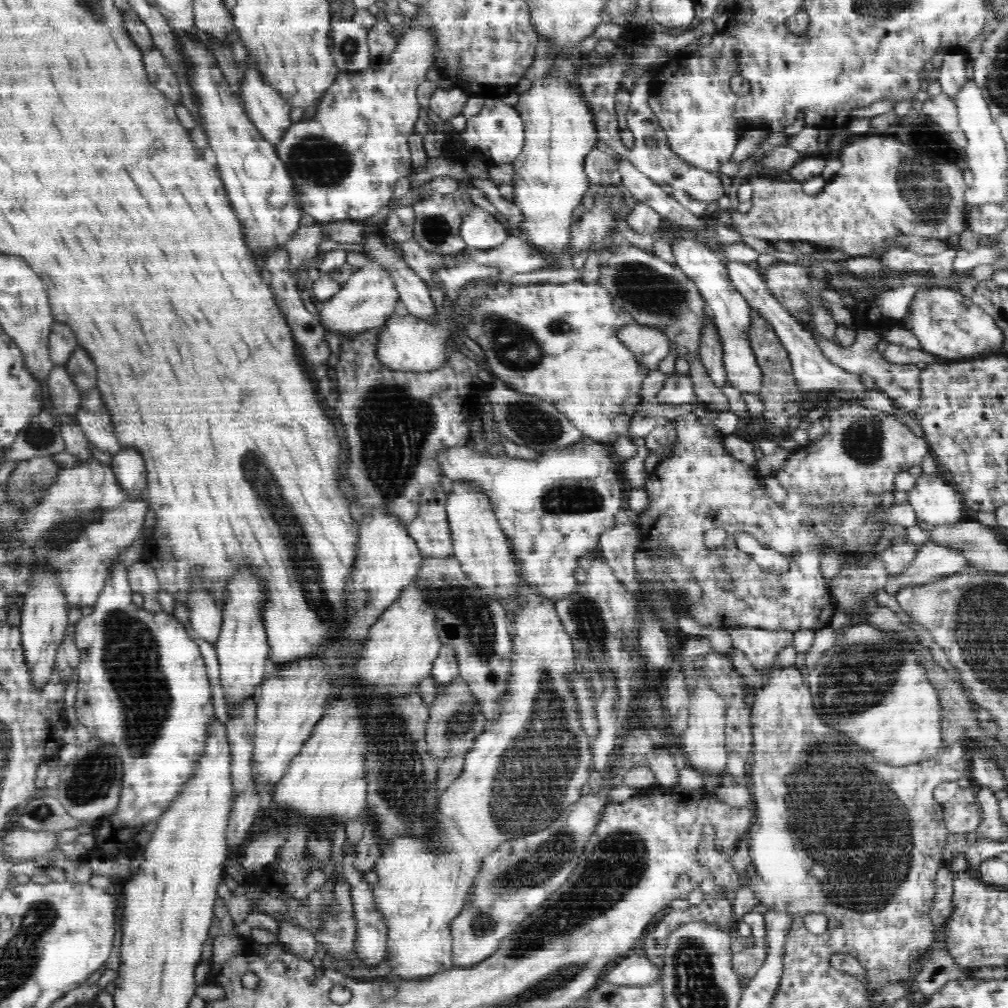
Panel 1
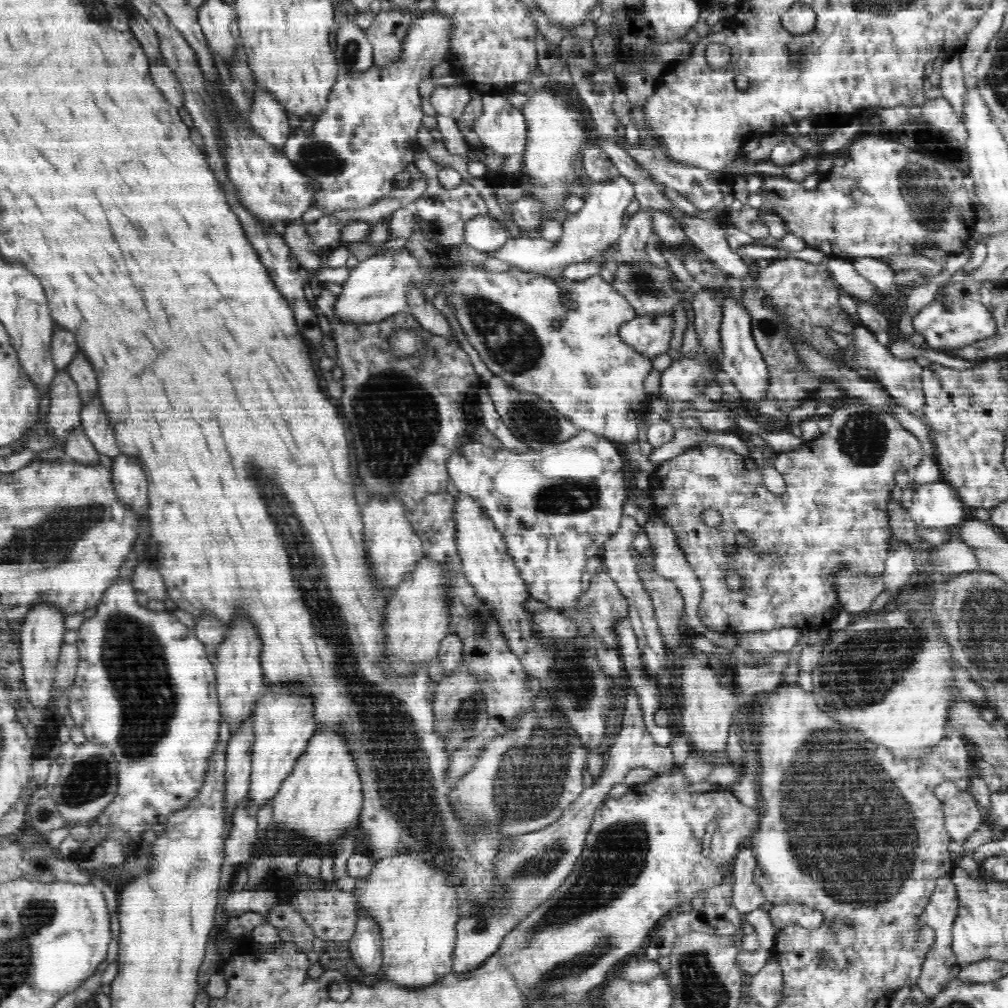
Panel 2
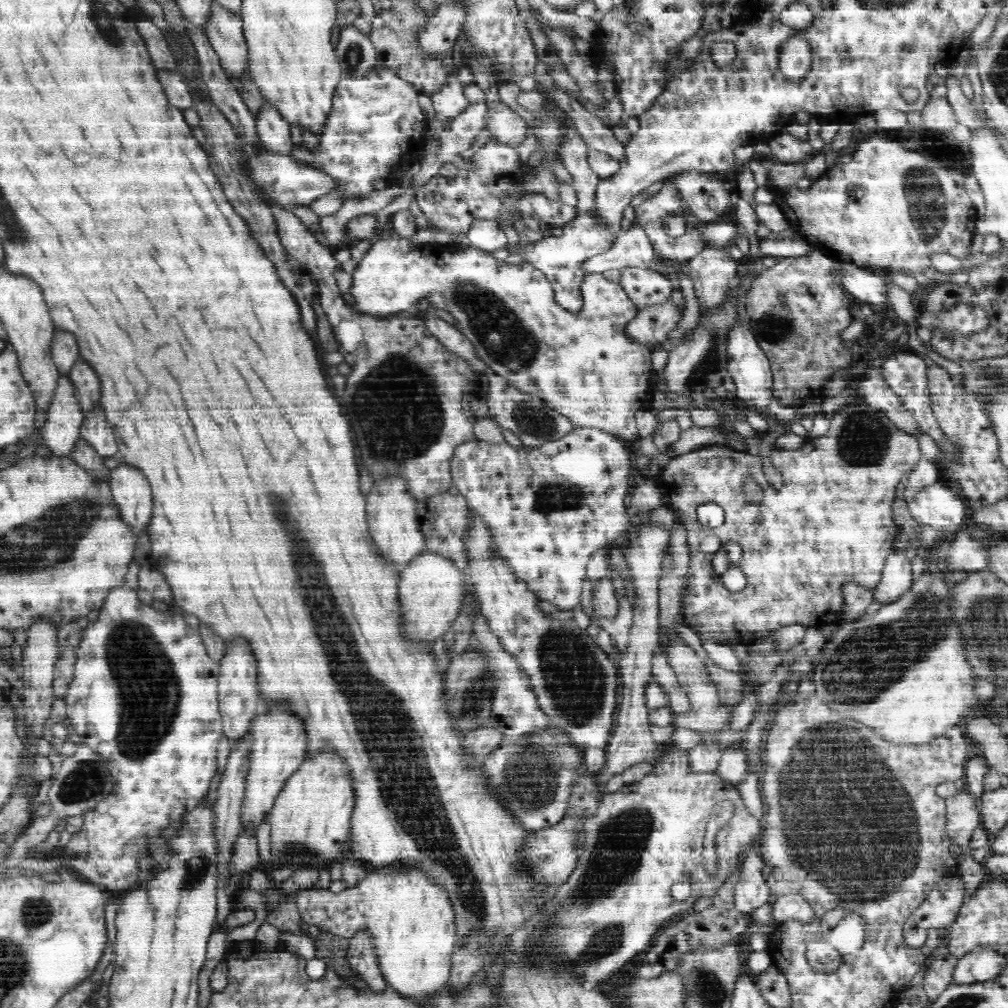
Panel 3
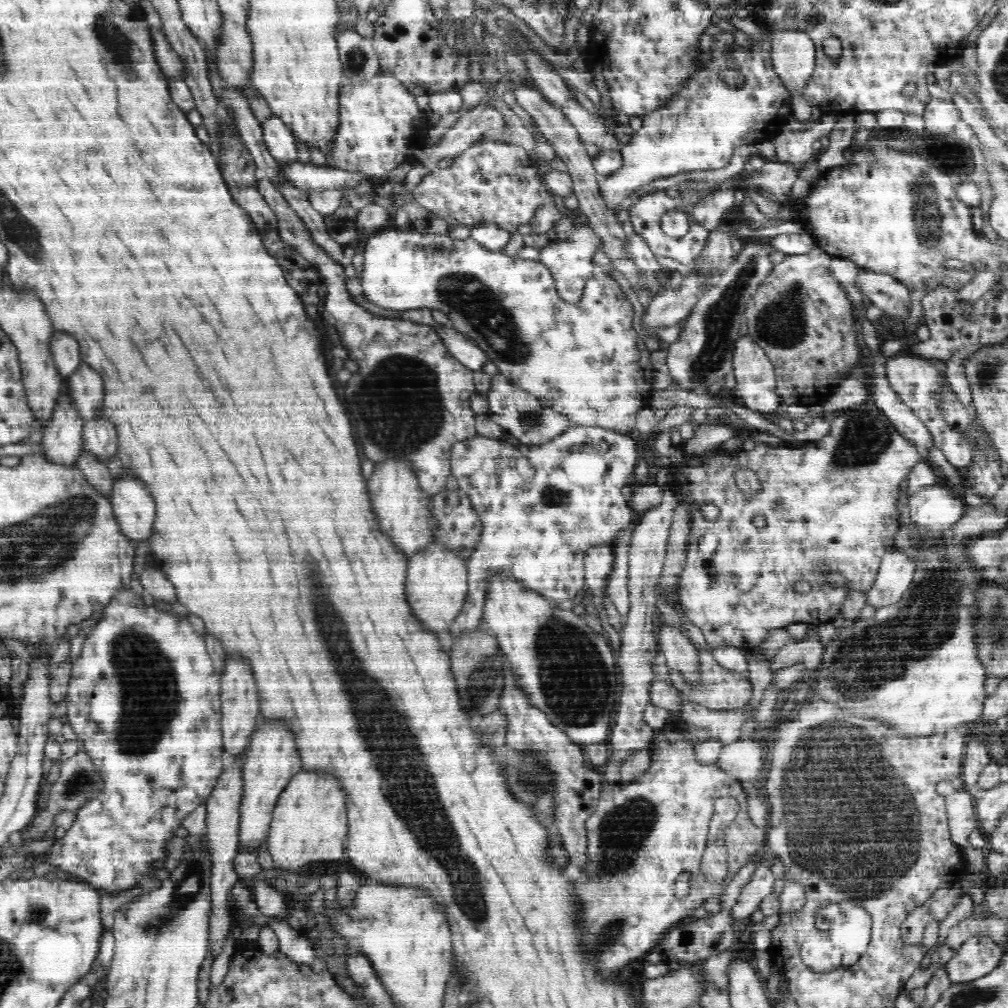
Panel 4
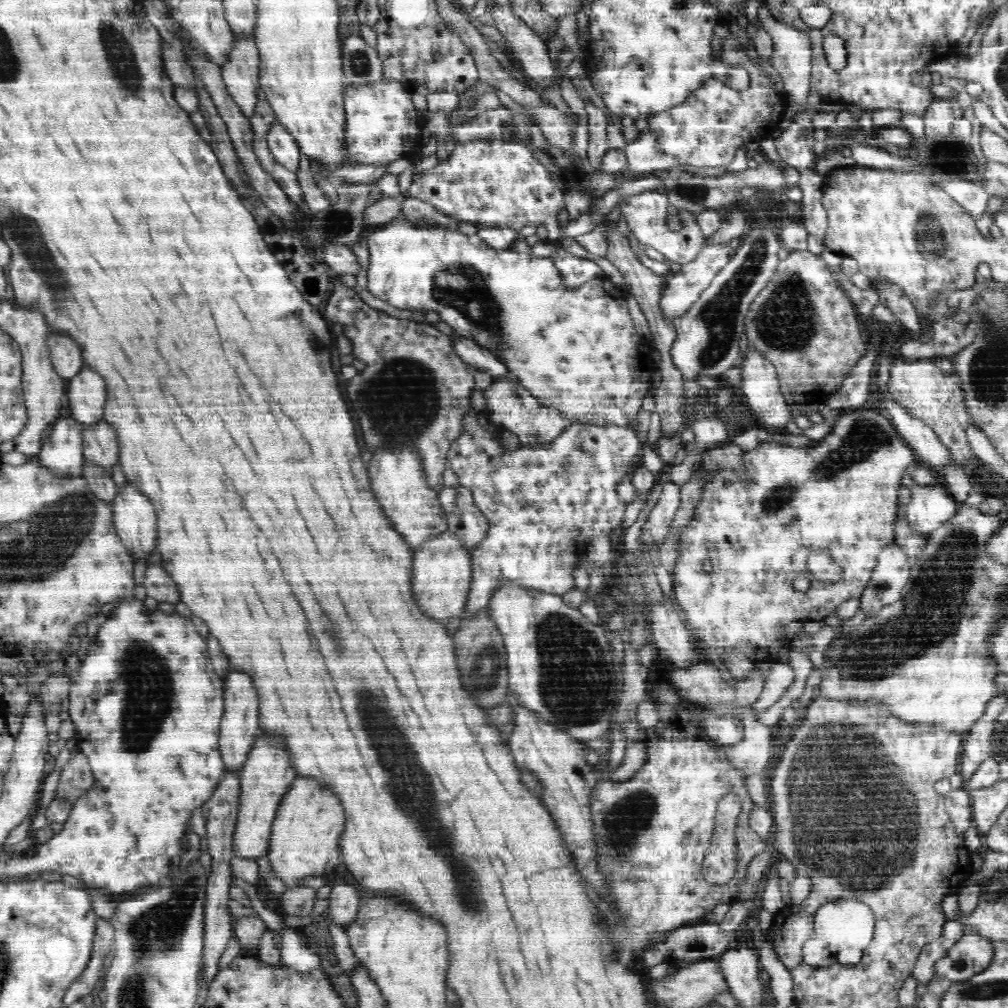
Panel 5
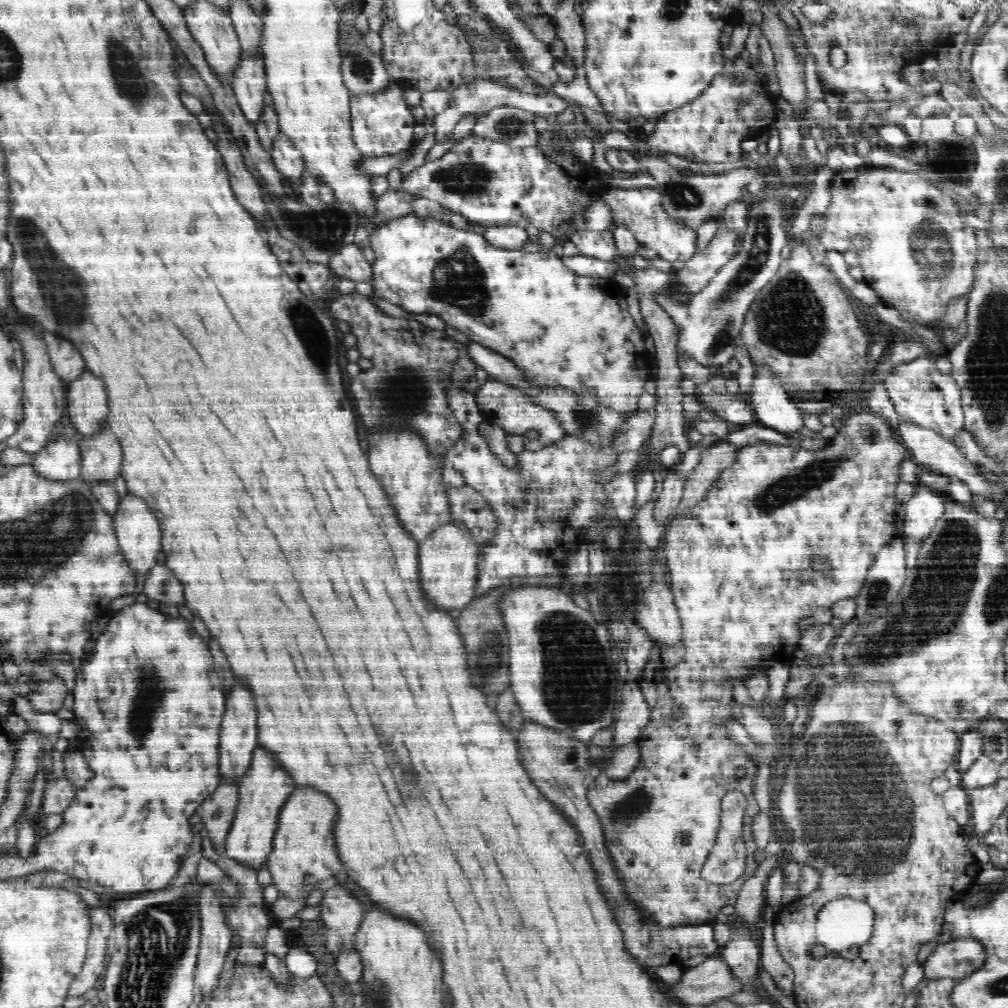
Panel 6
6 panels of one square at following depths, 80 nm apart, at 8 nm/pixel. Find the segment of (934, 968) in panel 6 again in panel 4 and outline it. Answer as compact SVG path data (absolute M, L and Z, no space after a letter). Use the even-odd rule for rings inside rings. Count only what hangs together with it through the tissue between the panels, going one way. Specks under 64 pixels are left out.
M972 936L966 940L958 952L946 962L948 977L956 984L967 984L990 974L1002 962L1000 946L989 938Z

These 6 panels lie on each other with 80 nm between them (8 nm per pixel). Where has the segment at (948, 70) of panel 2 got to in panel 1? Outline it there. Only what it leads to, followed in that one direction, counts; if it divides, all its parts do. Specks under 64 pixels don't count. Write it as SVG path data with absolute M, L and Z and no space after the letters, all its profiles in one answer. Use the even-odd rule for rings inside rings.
M960 49L948 50L943 56L942 66L939 68L939 82L942 93L956 100L962 85L966 82L966 55Z

